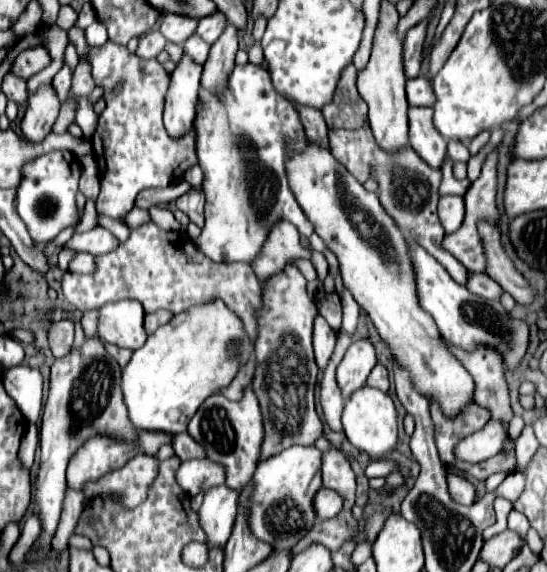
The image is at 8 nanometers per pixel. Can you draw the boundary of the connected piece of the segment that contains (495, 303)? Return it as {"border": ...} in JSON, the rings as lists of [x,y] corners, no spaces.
{"border":[[[407,236],[407,244],[411,246],[411,256],[417,272],[417,290],[419,290],[419,300],[421,306],[433,316],[441,336],[455,344],[461,350],[473,352],[479,346],[493,348],[501,354],[505,370],[513,372],[529,346],[529,326],[521,318],[513,318],[499,300],[481,300],[481,296],[473,296],[465,286],[457,284],[449,272],[433,258],[429,256],[419,244],[415,244]]]}

